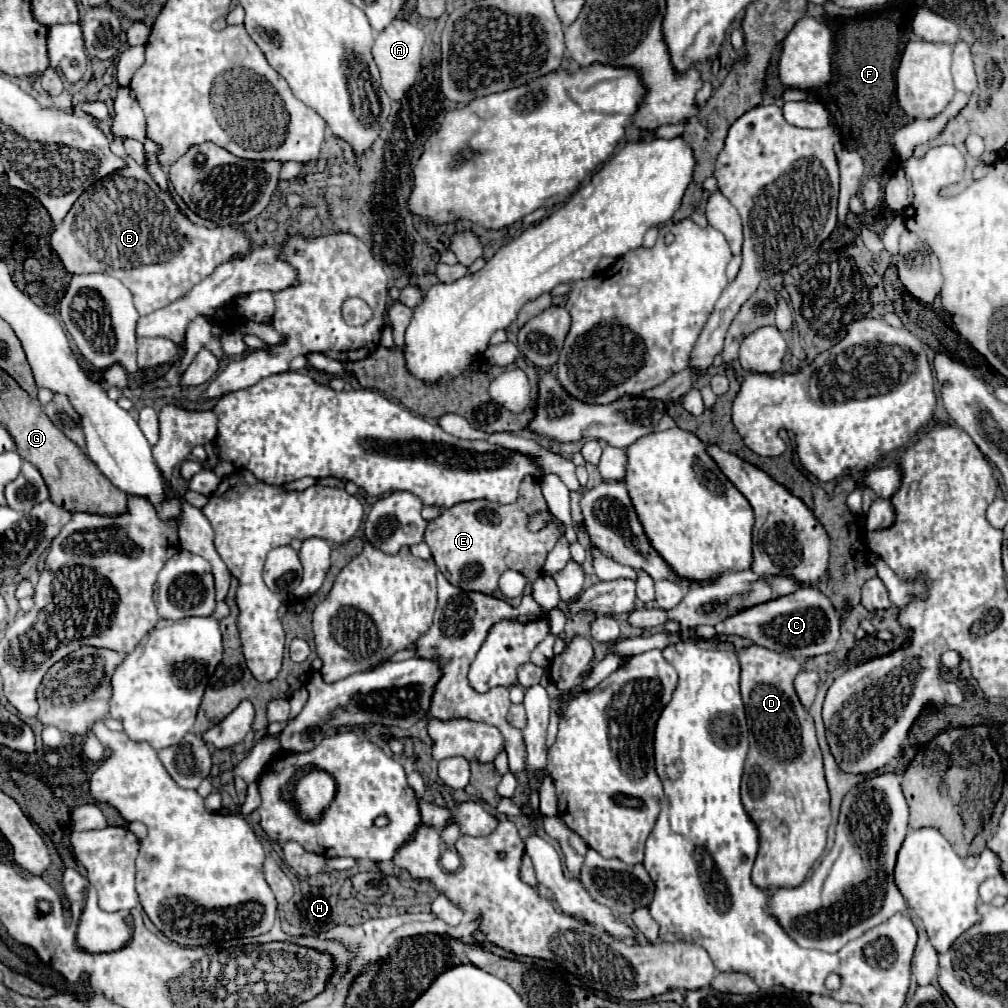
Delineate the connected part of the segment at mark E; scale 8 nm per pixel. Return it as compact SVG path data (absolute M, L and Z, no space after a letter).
M524 479L518 501L510 505L478 499L444 509L436 519L428 523L424 541L430 547L440 573L444 573L444 577L452 585L458 585L464 591L480 591L492 597L504 597L498 589L500 573L504 573L506 569L522 573L528 579L528 587L524 587L524 593L520 597L508 599L508 603L516 605L522 601L524 595L530 595L530 585L542 575L546 555L552 551L558 539L558 531L552 525L544 527L538 533L526 529L530 509L546 509L546 501L536 479Z

